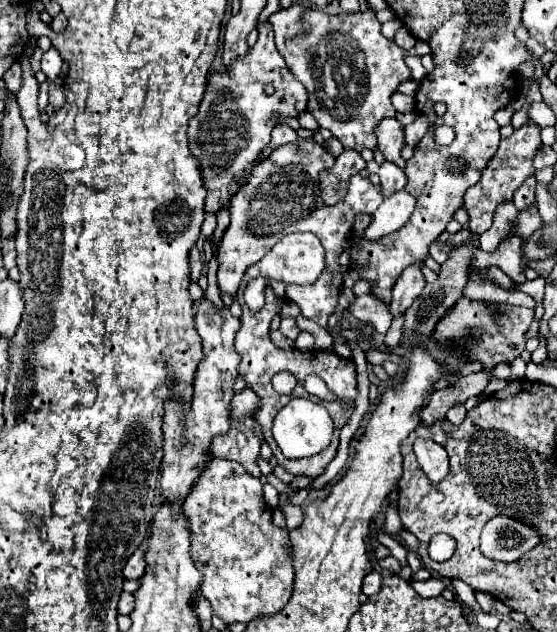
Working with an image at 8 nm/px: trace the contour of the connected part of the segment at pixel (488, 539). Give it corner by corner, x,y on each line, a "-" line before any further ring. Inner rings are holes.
495,517
481,531
481,553
495,561
517,561
539,543
539,535
521,521

